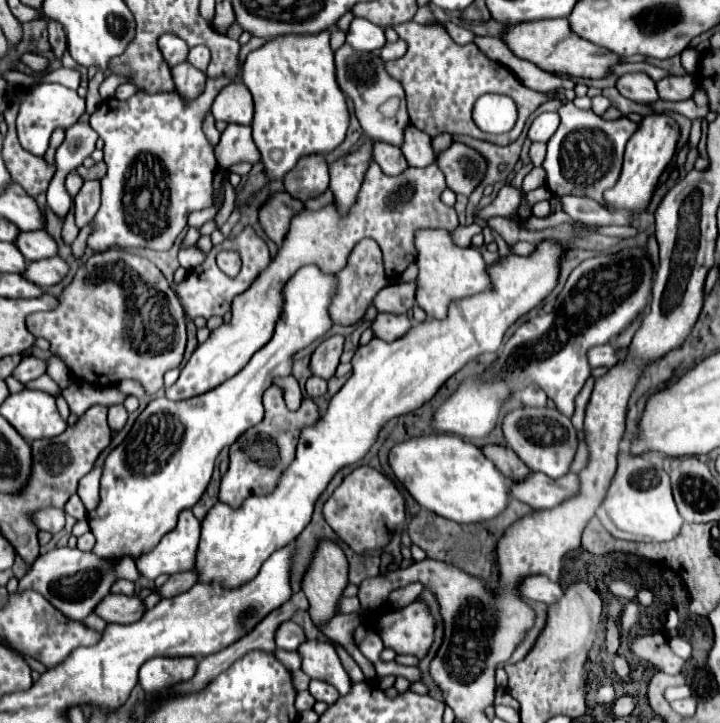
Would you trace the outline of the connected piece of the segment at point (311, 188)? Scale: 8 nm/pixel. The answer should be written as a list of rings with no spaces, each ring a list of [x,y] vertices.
[[[306,155],[282,181],[292,197],[300,201],[312,199],[328,189],[328,163],[322,155]]]

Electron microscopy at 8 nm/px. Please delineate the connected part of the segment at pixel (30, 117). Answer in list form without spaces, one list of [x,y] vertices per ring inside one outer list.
[[[42,83],[42,85],[34,87],[32,91],[28,91],[26,95],[24,95],[22,89],[18,89],[16,93],[10,93],[8,97],[10,97],[10,101],[20,101],[20,111],[18,111],[18,117],[16,117],[18,139],[20,139],[20,145],[34,155],[46,153],[48,143],[50,143],[50,135],[56,127],[68,129],[86,111],[84,97],[80,97],[76,91],[62,87],[58,83]]]

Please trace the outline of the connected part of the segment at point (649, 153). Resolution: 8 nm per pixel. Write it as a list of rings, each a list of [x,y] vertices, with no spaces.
[[[650,113],[644,115],[642,121],[638,123],[636,133],[630,137],[624,153],[624,169],[618,179],[618,183],[604,193],[606,205],[612,209],[632,209],[632,211],[644,211],[650,203],[650,197],[654,193],[654,187],[658,183],[658,177],[662,175],[664,167],[674,157],[676,145],[680,139],[680,129],[678,123],[666,115],[666,113]]]

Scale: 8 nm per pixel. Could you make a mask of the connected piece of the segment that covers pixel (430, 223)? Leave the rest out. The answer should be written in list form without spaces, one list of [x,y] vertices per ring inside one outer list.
[[[372,161],[368,163],[368,169],[364,173],[364,181],[354,201],[354,207],[350,207],[346,215],[342,215],[334,203],[318,211],[310,211],[306,207],[300,209],[292,217],[290,229],[276,257],[258,275],[258,279],[254,279],[252,285],[234,299],[230,323],[212,331],[208,341],[198,345],[190,361],[180,371],[178,381],[166,389],[166,397],[174,401],[190,399],[218,387],[220,383],[236,375],[236,371],[240,371],[250,361],[250,357],[270,341],[276,321],[280,319],[282,313],[284,285],[304,265],[316,265],[326,275],[332,275],[346,265],[352,247],[360,239],[372,237],[382,249],[386,279],[398,281],[404,269],[416,261],[414,249],[416,229],[442,227],[454,231],[458,227],[458,215],[454,207],[448,207],[440,201],[444,189],[446,179],[434,163],[422,169],[406,167],[400,175],[384,175],[378,163]]]

